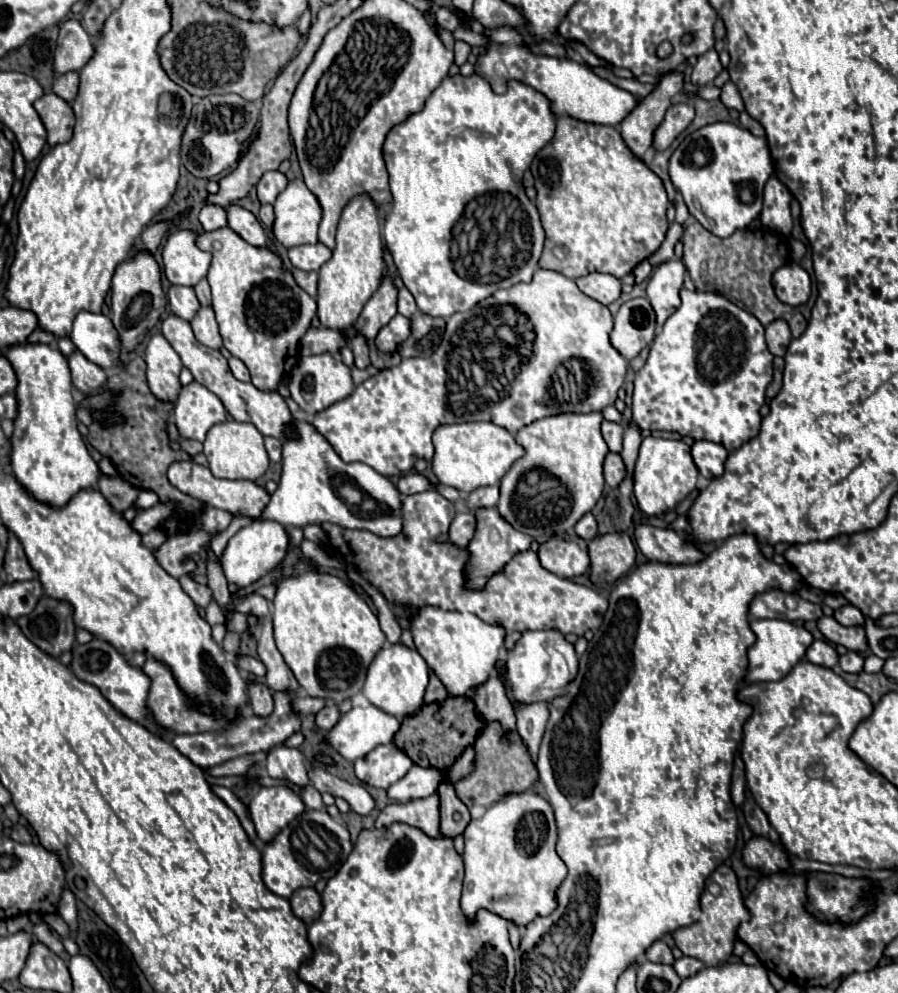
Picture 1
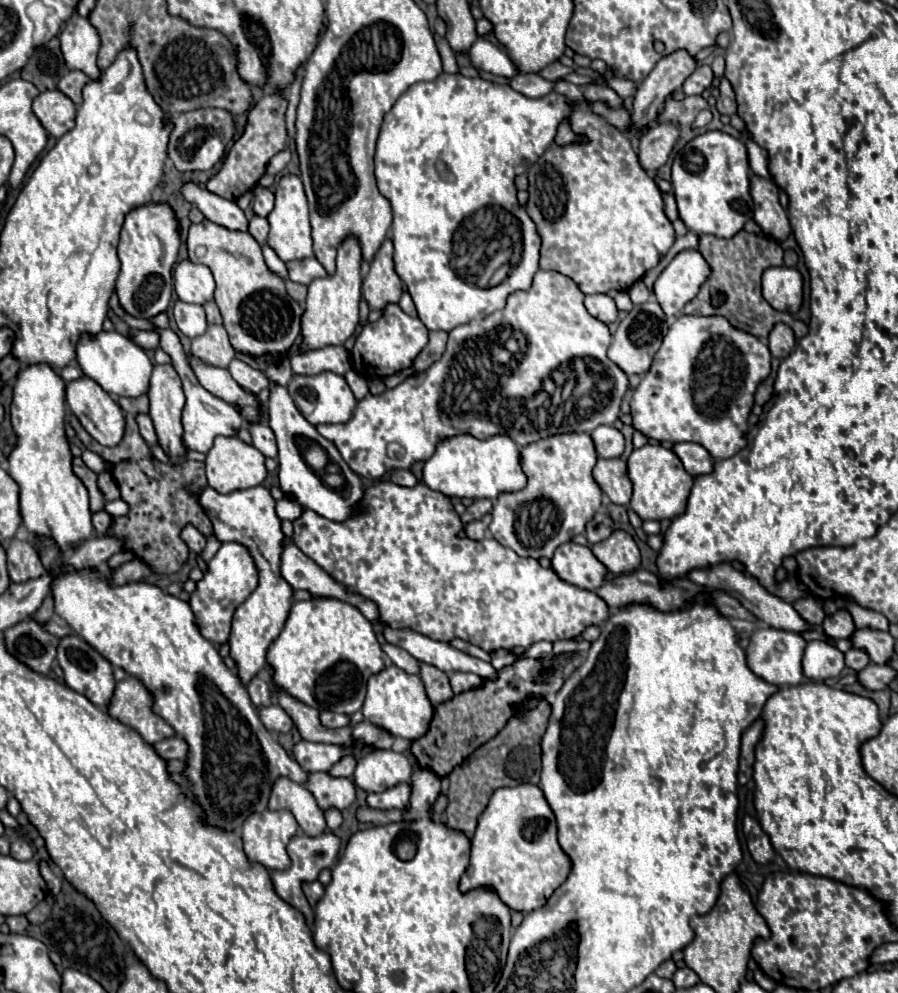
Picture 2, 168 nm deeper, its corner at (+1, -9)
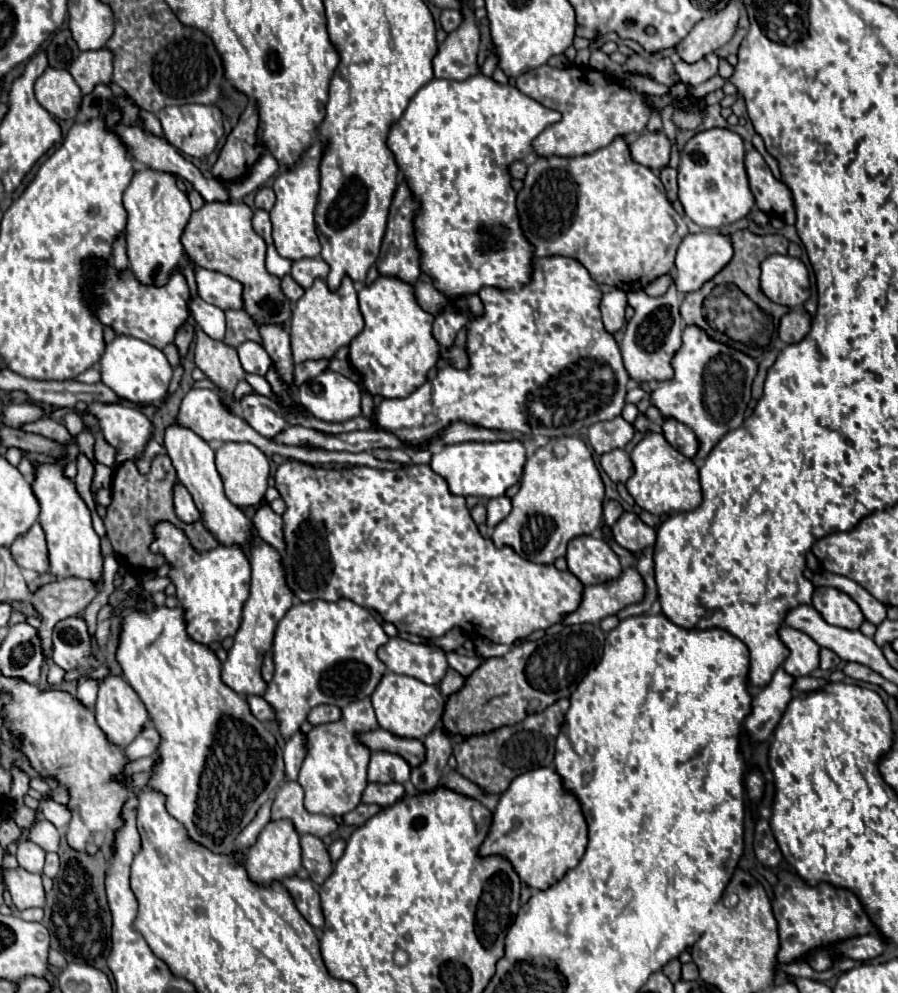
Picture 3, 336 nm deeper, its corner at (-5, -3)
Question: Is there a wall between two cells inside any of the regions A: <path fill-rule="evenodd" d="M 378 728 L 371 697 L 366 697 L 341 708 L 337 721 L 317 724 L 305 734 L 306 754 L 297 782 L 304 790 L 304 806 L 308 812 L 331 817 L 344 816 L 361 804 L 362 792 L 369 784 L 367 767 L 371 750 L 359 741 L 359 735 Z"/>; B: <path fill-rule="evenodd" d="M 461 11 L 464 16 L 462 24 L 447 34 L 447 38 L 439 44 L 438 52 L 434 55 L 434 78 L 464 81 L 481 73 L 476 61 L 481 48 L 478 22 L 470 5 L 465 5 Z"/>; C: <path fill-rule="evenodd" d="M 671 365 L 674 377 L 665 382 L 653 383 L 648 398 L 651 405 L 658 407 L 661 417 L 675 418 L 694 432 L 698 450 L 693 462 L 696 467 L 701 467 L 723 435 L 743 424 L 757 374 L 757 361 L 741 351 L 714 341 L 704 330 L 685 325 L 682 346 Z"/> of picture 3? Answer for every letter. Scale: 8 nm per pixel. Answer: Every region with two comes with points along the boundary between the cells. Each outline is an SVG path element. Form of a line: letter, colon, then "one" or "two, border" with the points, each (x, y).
A: one
B: one
C: one

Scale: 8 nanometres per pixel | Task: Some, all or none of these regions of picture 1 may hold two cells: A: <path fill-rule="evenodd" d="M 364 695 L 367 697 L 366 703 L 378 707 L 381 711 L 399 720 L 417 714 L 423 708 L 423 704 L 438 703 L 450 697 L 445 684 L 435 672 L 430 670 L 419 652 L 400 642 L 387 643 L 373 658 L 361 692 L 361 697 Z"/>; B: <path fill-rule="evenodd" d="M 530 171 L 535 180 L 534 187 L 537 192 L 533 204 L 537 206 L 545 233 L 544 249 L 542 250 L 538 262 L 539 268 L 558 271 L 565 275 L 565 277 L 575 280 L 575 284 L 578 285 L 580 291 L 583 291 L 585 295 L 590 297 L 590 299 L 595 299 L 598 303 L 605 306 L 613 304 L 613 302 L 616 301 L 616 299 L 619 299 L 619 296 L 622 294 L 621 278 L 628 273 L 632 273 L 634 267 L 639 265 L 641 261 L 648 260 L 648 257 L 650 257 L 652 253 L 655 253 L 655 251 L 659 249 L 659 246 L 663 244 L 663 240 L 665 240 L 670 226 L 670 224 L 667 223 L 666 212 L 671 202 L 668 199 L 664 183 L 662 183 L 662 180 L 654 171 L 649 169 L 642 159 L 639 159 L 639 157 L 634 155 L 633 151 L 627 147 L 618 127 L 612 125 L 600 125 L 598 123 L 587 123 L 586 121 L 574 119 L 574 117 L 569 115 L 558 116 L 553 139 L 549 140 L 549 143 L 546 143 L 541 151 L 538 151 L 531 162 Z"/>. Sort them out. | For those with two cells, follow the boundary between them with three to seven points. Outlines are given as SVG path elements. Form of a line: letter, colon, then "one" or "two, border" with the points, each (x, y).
A: two, border (430, 670), (423, 695), (424, 703)
B: two, border (575, 280), (579, 276), (593, 272), (612, 274), (620, 280)

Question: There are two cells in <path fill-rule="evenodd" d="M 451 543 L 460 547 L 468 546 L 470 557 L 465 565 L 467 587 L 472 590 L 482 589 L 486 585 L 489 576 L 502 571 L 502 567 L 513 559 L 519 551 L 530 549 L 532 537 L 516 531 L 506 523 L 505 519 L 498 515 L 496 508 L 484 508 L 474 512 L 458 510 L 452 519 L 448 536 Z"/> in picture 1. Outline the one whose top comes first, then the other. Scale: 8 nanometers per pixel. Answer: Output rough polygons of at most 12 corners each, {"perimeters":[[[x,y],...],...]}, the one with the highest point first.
{"perimeters":[[[496,508],[474,511],[468,543],[467,587],[482,589],[489,576],[532,537],[516,531]],[[458,510],[446,539],[460,547],[475,536],[474,512]]]}

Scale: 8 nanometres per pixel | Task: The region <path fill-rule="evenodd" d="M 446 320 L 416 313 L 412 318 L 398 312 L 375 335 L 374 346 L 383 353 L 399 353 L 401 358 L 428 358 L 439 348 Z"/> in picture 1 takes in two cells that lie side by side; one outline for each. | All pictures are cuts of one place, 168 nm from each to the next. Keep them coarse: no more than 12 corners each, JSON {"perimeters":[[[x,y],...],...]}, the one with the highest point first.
{"perimeters":[[[398,312],[375,335],[374,346],[396,353],[412,333],[411,318]],[[412,316],[401,358],[428,358],[439,348],[446,320]]]}

